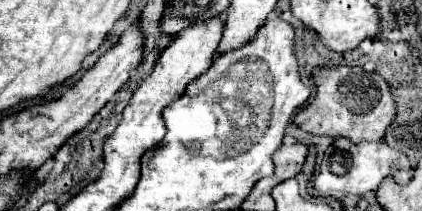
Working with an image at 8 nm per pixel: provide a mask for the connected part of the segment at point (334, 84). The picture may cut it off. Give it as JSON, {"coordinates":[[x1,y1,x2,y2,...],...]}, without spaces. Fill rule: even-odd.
{"coordinates":[[316,67,312,71,316,83,316,97,298,111,294,125,312,135,348,137,354,143,384,137,390,123,396,119,394,95,378,73,368,73,362,67]]}

